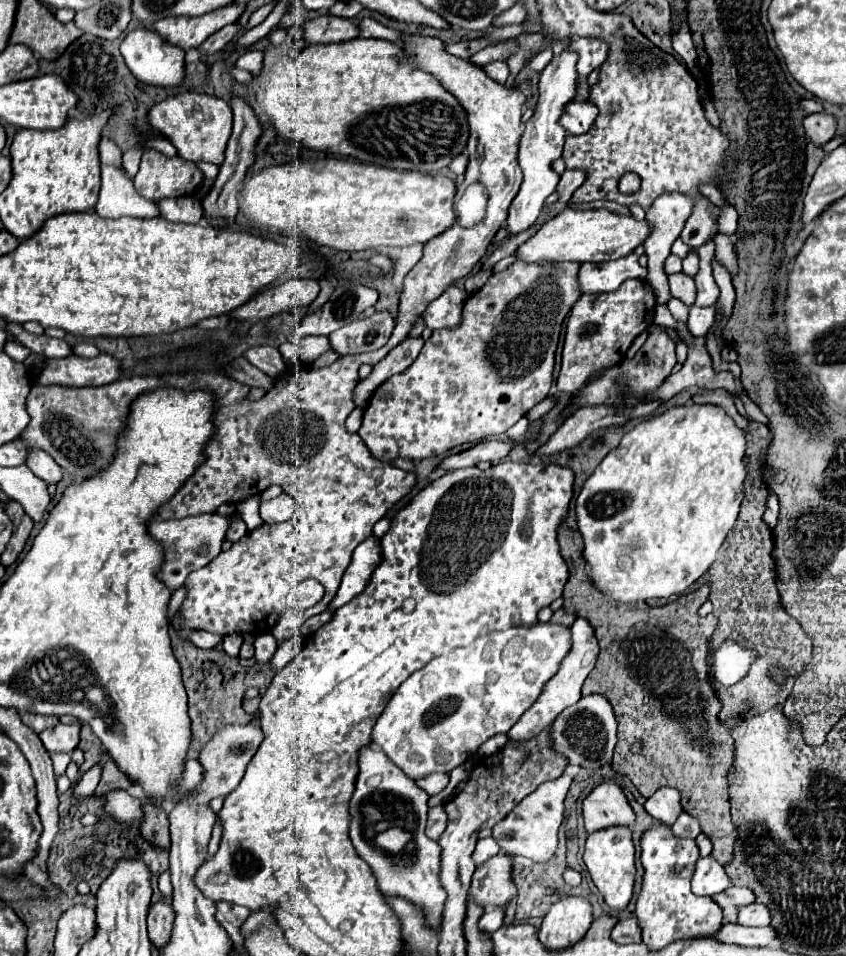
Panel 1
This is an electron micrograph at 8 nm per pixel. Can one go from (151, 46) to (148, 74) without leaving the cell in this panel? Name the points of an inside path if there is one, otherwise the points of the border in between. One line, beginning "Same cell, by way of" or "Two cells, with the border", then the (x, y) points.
Same cell, by way of (150, 63)

